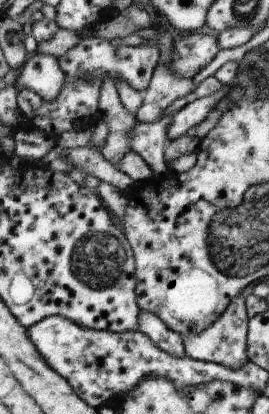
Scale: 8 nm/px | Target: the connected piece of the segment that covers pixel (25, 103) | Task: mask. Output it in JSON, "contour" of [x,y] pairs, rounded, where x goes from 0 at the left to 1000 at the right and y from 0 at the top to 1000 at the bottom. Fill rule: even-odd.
{"contour":[[[309,92],[230,135],[212,140],[223,164],[238,171],[238,203],[208,234],[178,249],[126,220],[59,215],[59,251],[82,287],[108,280],[115,307],[171,324],[178,309],[197,314],[204,331],[227,319],[271,314],[271,302],[301,292],[364,285],[364,229],[383,181],[450,186],[498,217],[532,217],[550,208],[572,162],[587,152],[587,104],[569,94],[535,97],[509,111],[457,111],[424,118],[401,97],[383,92]]]}

